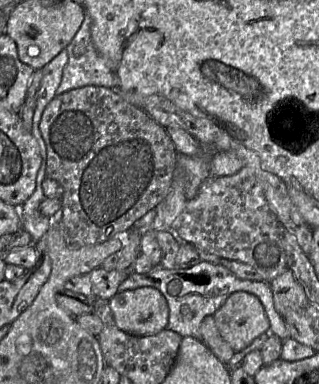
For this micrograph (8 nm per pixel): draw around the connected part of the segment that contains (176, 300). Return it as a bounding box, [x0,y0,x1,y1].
[119,260,290,341]

